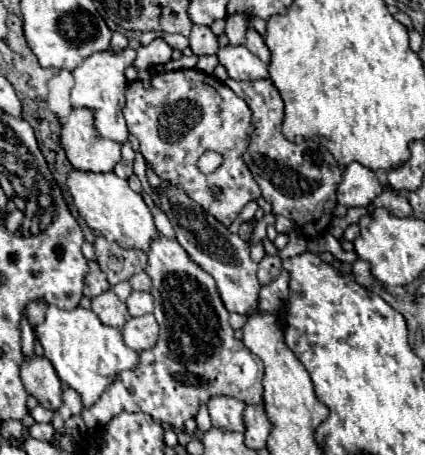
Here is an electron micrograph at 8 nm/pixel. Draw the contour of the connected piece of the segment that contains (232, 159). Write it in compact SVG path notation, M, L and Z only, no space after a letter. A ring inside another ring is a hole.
M194 68L170 70L150 76L150 86L142 80L126 84L124 96L128 132L138 138L146 164L160 180L170 186L180 186L196 204L224 226L230 226L250 200L260 198L260 188L242 158L254 130L252 110L226 84L216 80L212 74ZM208 150L220 154L224 162L216 172L202 174L198 170L198 158ZM214 186L220 188L220 196L214 196Z

